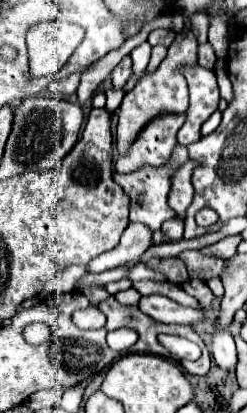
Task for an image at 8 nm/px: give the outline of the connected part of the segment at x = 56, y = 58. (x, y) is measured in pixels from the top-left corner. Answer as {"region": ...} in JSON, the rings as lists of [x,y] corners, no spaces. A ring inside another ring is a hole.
{"region":[[[43,21],[33,25],[27,31],[31,75],[41,77],[59,71],[83,41],[83,35],[85,31],[73,23]]]}

